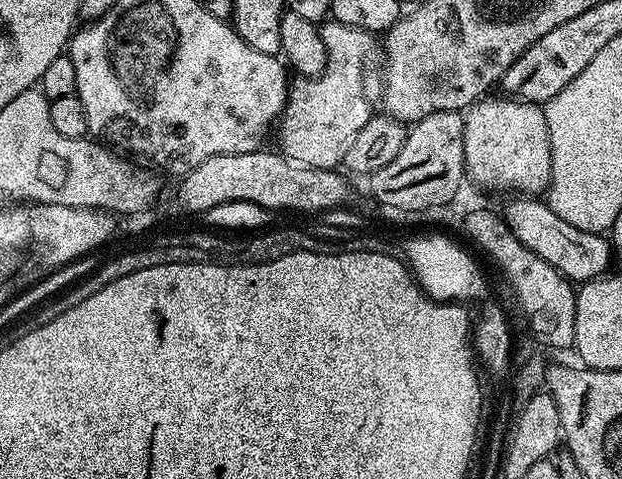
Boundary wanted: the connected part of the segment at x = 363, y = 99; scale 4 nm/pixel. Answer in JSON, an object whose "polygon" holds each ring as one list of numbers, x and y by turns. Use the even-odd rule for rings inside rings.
{"polygon":[[332,20,326,21,320,27,320,32,323,44,327,48,327,64,321,74,292,83,289,99,285,102,285,110,279,119,279,150,290,162,298,166,309,166,312,170,331,170,344,163,351,140,355,140,359,128,363,128,363,124,367,124,371,116,369,98,365,95,365,61,372,56,376,46,378,49,379,42,374,35,368,34,365,30,344,26]]}

